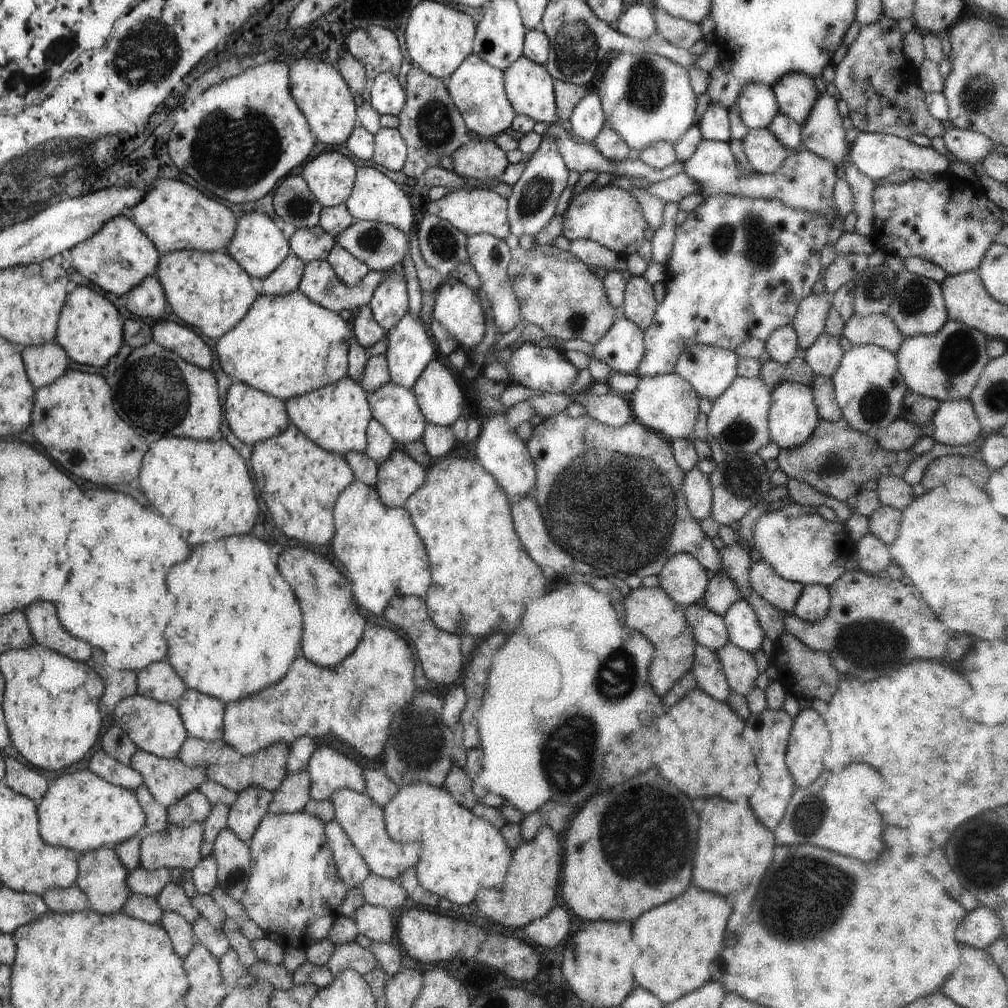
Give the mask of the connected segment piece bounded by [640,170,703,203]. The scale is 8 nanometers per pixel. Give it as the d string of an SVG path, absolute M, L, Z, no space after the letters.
M685 170L663 181L650 183L643 180L642 187L653 195L658 195L665 203L679 203L688 195L702 194L703 186L692 178Z

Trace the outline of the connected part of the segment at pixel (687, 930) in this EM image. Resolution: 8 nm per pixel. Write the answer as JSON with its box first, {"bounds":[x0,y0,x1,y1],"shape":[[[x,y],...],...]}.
{"bounds":[632,886,730,1004],"shape":[[[690,886],[690,888],[688,888],[688,892],[686,892],[684,896],[678,896],[678,900],[670,900],[670,904],[662,904],[662,906],[658,906],[658,908],[652,908],[650,912],[646,912],[646,916],[642,916],[642,920],[636,920],[636,922],[632,922],[632,924],[634,924],[634,940],[638,940],[638,944],[642,944],[642,960],[636,960],[638,961],[638,968],[633,968],[634,972],[638,972],[638,986],[640,986],[640,988],[644,988],[644,990],[650,990],[650,992],[654,992],[654,994],[658,996],[658,998],[664,1004],[673,1003],[676,999],[680,999],[681,996],[684,996],[686,992],[692,992],[692,990],[696,990],[696,988],[704,986],[706,982],[718,982],[718,984],[720,984],[720,986],[722,986],[723,988],[722,977],[717,977],[719,979],[715,980],[714,977],[710,977],[710,964],[714,964],[714,956],[718,956],[718,952],[720,955],[722,948],[726,948],[725,945],[724,947],[721,947],[718,951],[718,944],[722,944],[722,936],[726,936],[726,916],[730,916],[730,912],[726,912],[726,908],[730,908],[730,904],[726,904],[726,900],[722,900],[722,896],[710,896],[710,892],[702,892],[700,888],[696,888],[696,886]]]}

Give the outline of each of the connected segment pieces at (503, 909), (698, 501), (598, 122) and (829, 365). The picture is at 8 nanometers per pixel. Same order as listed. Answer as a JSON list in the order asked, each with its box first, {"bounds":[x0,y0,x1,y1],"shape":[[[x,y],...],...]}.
[{"bounds":[472,827,560,928],"shape":[[[542,827],[532,841],[524,841],[513,850],[513,860],[509,864],[504,887],[482,890],[472,902],[473,910],[488,920],[503,924],[506,928],[522,928],[533,920],[541,919],[556,907],[558,898],[558,878],[560,878],[560,840],[550,830]]]},{"bounds":[682,468,713,522],"shape":[[[698,468],[685,472],[682,483],[682,496],[685,498],[689,513],[698,522],[711,513],[713,503],[713,488],[708,475]]]},{"bounds":[569,92,606,143],"shape":[[[589,92],[576,104],[569,120],[576,136],[585,140],[586,143],[592,142],[601,128],[606,126],[599,96]]]},{"bounds":[805,332,844,379],"shape":[[[824,332],[806,349],[805,359],[815,375],[830,379],[844,353],[839,338]]]}]

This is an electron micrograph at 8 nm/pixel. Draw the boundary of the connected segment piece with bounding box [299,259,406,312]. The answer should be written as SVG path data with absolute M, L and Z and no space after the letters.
M324 259L324 260L315 260L315 261L310 261L310 262L306 263L304 274L302 275L302 278L301 278L299 291L305 293L305 295L307 297L309 297L309 299L311 301L314 301L316 304L322 305L324 308L329 308L331 311L334 311L334 312L342 312L342 310L352 310L353 308L358 308L359 309L360 307L364 307L365 305L369 304L370 299L373 298L373 292L376 290L376 288L378 288L378 286L380 286L382 280L384 280L390 273L400 273L403 276L403 279L406 280L405 277L404 277L404 275L403 275L403 268L402 268L401 265L399 265L399 266L396 266L396 267L392 268L392 270L386 270L386 271L374 271L374 270L370 270L369 274L365 276L364 280L362 280L362 283L358 284L358 286L355 287L355 286L347 285L345 283L345 281L342 281L337 276L337 273L334 272L334 269L329 264L329 261L327 261L326 259Z

